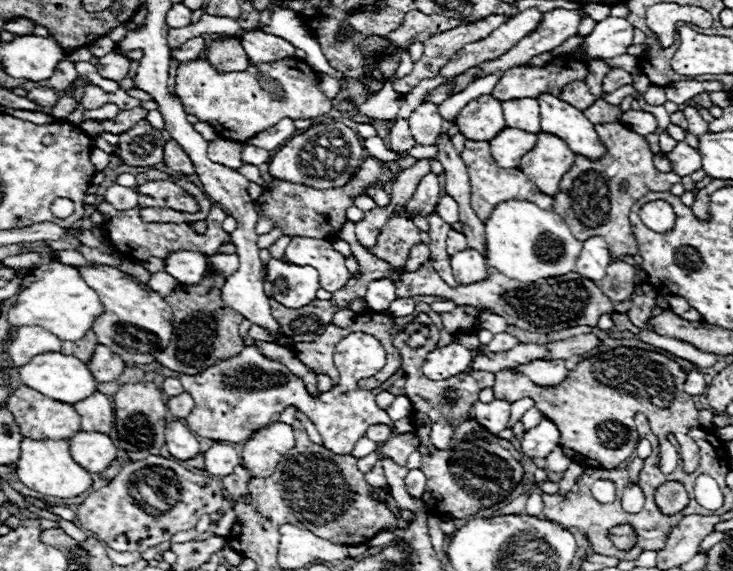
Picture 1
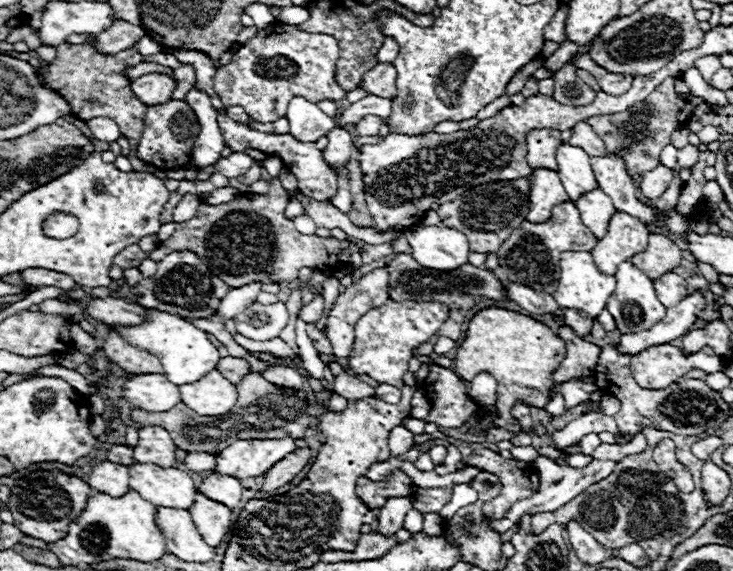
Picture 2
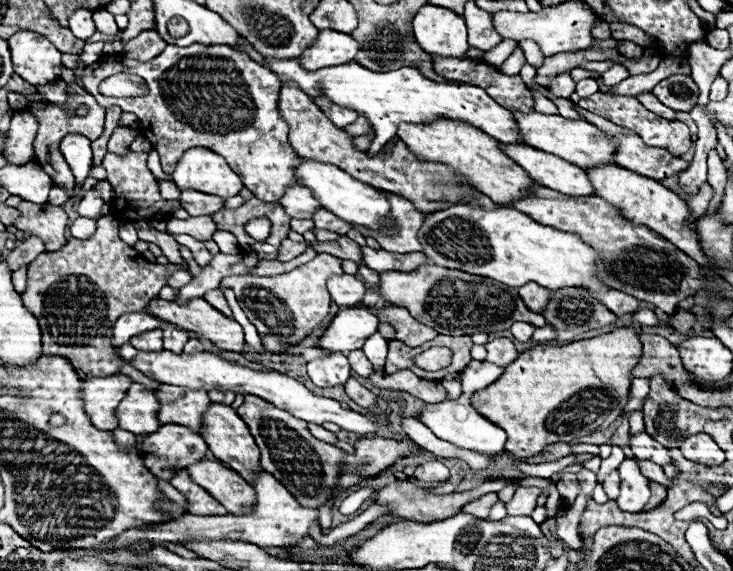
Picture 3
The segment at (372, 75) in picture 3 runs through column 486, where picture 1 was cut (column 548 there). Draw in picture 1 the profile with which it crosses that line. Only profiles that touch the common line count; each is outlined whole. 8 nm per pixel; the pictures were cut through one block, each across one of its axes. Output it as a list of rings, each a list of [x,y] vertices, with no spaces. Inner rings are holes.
[[[544,94],[538,98],[542,130],[546,134],[554,134],[562,138],[572,152],[586,156],[596,162],[606,154],[606,144],[598,136],[594,124],[584,116],[582,110],[566,104],[564,100]]]

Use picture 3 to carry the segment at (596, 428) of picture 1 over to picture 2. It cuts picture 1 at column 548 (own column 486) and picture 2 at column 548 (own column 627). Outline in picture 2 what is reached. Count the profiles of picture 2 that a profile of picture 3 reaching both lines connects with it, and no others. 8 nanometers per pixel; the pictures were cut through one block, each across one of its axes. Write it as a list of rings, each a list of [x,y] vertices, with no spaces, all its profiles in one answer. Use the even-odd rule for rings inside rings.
[[[484,308],[468,324],[466,338],[454,358],[456,374],[464,380],[472,380],[480,372],[488,372],[496,378],[496,418],[494,424],[508,432],[520,432],[520,422],[512,416],[516,402],[544,410],[550,402],[550,392],[558,386],[552,380],[552,372],[566,358],[566,344],[546,324],[536,322],[504,308]]]

